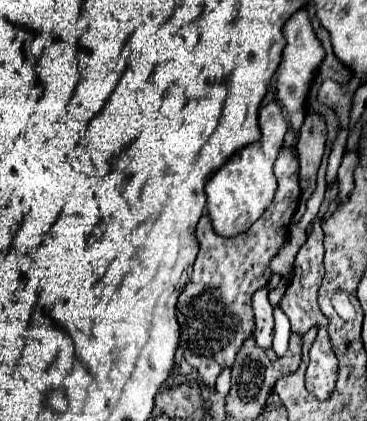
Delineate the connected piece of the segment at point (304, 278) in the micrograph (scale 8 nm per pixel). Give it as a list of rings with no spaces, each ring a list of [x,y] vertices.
[[[317,219],[313,223],[313,231],[311,235],[307,237],[305,245],[299,249],[297,253],[297,259],[295,259],[295,273],[293,273],[293,279],[281,299],[281,309],[287,313],[289,321],[291,321],[291,331],[295,333],[305,333],[307,329],[311,329],[313,325],[319,325],[319,327],[325,327],[327,325],[327,317],[321,313],[319,309],[319,303],[317,303],[317,291],[321,287],[321,281],[323,281],[323,275],[325,275],[325,267],[323,267],[323,231],[321,231],[321,221]]]

